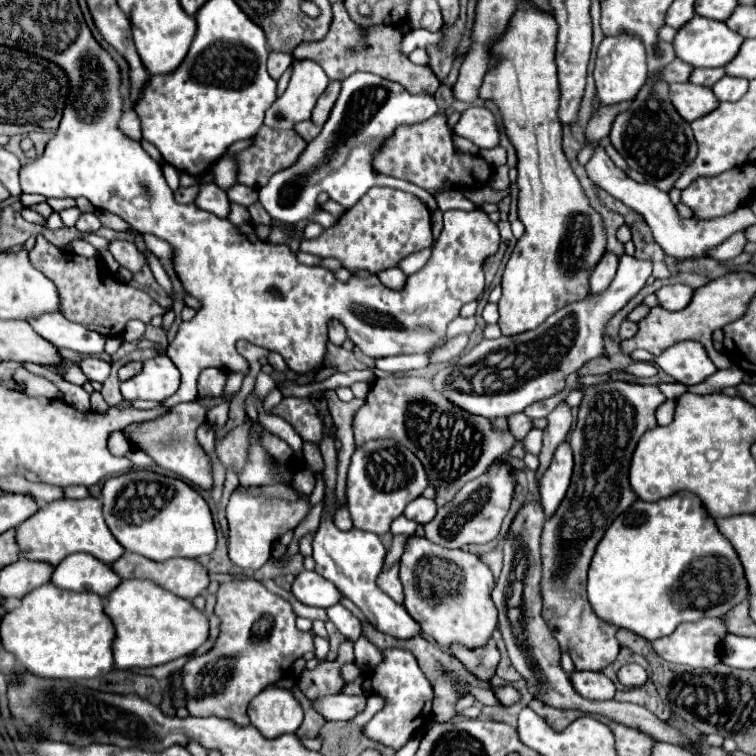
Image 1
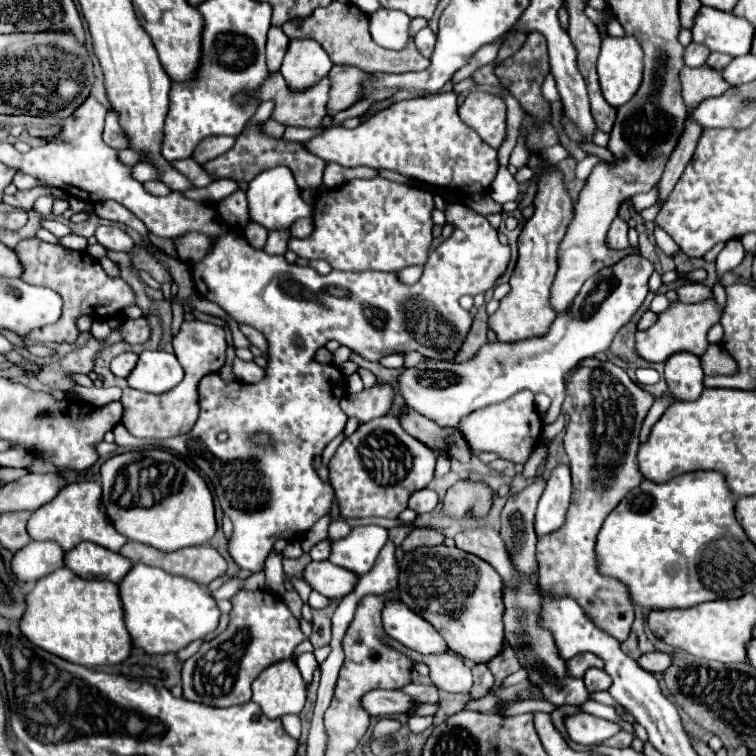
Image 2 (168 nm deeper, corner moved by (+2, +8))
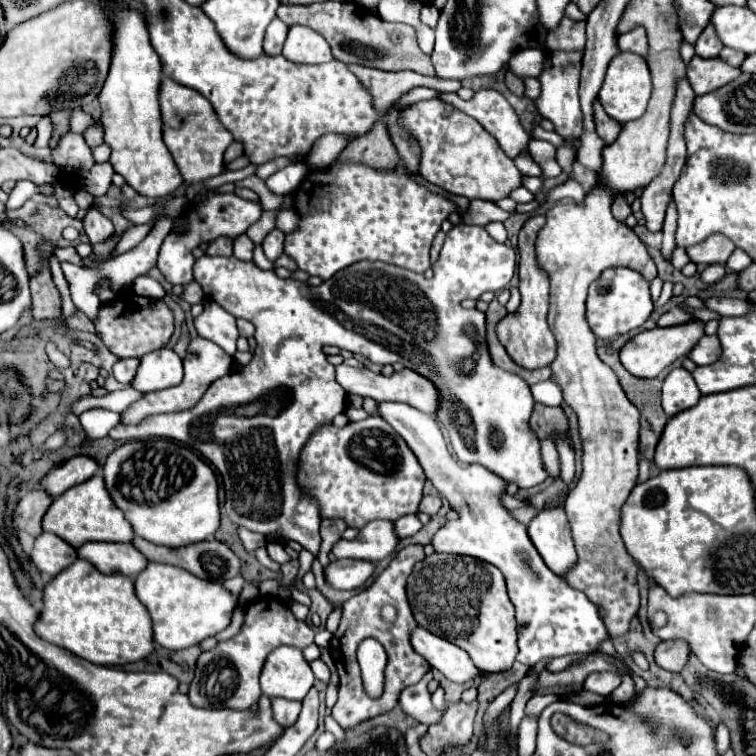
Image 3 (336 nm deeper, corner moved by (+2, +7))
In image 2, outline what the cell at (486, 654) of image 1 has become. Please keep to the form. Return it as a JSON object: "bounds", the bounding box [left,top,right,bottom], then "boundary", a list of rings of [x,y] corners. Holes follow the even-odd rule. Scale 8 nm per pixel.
{"bounds":[472,662,494,698],"boundary":[[[482,662],[472,666],[472,674],[474,674],[472,698],[482,698],[494,686],[494,676],[492,676],[488,664],[482,664]]]}

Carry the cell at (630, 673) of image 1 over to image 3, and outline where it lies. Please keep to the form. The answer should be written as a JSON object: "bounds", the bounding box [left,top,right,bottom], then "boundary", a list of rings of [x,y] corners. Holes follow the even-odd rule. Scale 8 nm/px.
{"bounds":[654,639,690,673],"boundary":[[[674,639],[674,641],[662,641],[656,651],[654,651],[654,659],[656,663],[666,669],[666,671],[674,671],[678,673],[686,661],[690,657],[690,645],[682,639]]]}

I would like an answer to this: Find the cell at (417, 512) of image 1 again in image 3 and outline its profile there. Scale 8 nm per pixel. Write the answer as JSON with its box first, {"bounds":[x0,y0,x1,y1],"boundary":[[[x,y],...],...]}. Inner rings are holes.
{"bounds":[420,495,442,515],"boundary":[[[426,495],[420,501],[420,511],[428,513],[428,515],[436,515],[440,511],[440,507],[442,507],[442,501],[440,501],[440,497],[434,497],[434,495]]]}

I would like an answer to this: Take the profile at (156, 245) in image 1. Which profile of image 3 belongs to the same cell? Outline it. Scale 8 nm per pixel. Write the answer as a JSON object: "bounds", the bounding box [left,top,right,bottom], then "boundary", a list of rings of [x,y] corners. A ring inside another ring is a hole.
{"bounds":[206,239,232,257],"boundary":[[[230,239],[212,241],[212,243],[208,245],[206,255],[224,255],[224,257],[230,257],[230,255],[232,255],[232,241],[230,241]]]}

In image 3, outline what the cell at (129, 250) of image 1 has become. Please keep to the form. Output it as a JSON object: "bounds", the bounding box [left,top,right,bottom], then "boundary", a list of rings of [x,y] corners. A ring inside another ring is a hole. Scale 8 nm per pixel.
{"bounds":[82,207,114,245],"boundary":[[[90,207],[86,211],[86,217],[82,219],[82,223],[84,223],[84,231],[86,231],[92,245],[106,241],[114,233],[114,227],[112,227],[110,219],[104,217],[96,207]]]}

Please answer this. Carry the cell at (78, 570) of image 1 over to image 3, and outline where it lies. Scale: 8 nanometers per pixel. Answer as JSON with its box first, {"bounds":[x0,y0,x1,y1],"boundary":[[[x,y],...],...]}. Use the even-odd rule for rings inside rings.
{"bounds":[78,543,148,577],"boundary":[[[84,543],[78,549],[78,557],[98,565],[102,573],[120,573],[136,577],[148,559],[132,543]]]}

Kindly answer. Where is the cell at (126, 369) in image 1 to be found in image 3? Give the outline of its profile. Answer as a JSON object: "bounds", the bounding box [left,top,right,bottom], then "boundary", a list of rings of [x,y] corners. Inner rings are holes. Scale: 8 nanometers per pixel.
{"bounds":[114,359,140,385],"boundary":[[[120,359],[114,363],[114,377],[124,383],[124,385],[130,385],[134,375],[136,375],[136,369],[138,369],[140,361],[138,359]]]}

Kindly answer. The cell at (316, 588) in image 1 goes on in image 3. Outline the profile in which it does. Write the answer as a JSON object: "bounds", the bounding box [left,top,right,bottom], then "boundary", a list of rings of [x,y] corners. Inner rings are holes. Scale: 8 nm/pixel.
{"bounds":[326,559,374,589],"boundary":[[[338,559],[330,563],[326,569],[326,579],[336,589],[356,589],[362,587],[374,573],[372,561],[356,561],[356,559]]]}

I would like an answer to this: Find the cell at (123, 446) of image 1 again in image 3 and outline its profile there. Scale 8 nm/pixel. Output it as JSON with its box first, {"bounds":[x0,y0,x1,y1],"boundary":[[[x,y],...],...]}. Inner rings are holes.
{"bounds":[80,409,122,439],"boundary":[[[88,409],[80,415],[80,423],[90,439],[106,437],[108,431],[118,425],[122,419],[122,413],[106,411],[106,409]]]}

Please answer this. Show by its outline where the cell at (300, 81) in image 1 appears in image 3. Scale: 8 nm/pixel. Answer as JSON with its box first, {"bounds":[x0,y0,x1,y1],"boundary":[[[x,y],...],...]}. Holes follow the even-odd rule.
{"bounds":[282,25,332,65],"boundary":[[[304,25],[290,27],[282,55],[294,63],[308,63],[308,65],[332,61],[330,45],[326,43],[326,39],[314,29]]]}

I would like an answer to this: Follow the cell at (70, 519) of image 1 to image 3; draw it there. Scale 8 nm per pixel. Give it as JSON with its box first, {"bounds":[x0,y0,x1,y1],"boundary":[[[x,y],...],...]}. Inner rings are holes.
{"bounds":[42,475,134,549],"boundary":[[[94,475],[92,479],[88,479],[80,485],[74,485],[66,493],[56,497],[44,515],[42,527],[44,527],[44,531],[50,531],[50,533],[62,537],[64,541],[74,545],[76,549],[88,541],[120,543],[120,541],[134,539],[134,531],[132,531],[130,521],[124,517],[124,513],[110,499],[110,495],[104,487],[104,479],[100,475]]]}

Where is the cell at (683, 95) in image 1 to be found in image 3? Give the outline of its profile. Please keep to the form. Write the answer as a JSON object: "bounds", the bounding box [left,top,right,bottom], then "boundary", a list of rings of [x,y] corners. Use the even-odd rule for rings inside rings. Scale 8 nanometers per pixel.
{"bounds":[688,55,742,95],"boundary":[[[698,55],[692,57],[690,65],[688,65],[688,81],[694,89],[696,95],[704,95],[710,91],[716,91],[718,87],[734,81],[742,71],[738,67],[732,67],[728,63],[724,63],[720,57],[712,57],[712,59],[702,59]]]}

